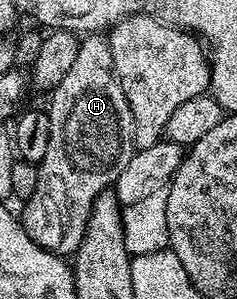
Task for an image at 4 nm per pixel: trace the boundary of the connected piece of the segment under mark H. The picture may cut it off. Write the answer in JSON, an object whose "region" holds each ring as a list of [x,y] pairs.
{"region":[[[87,34],[79,41],[77,58],[65,78],[50,93],[51,129],[49,130],[49,150],[38,164],[39,177],[37,190],[22,205],[21,219],[23,227],[31,234],[33,242],[45,250],[64,258],[70,257],[81,246],[89,222],[93,202],[108,191],[119,179],[137,151],[135,146],[135,119],[129,110],[125,94],[115,79],[111,65],[111,51],[106,39],[99,34]]]}

